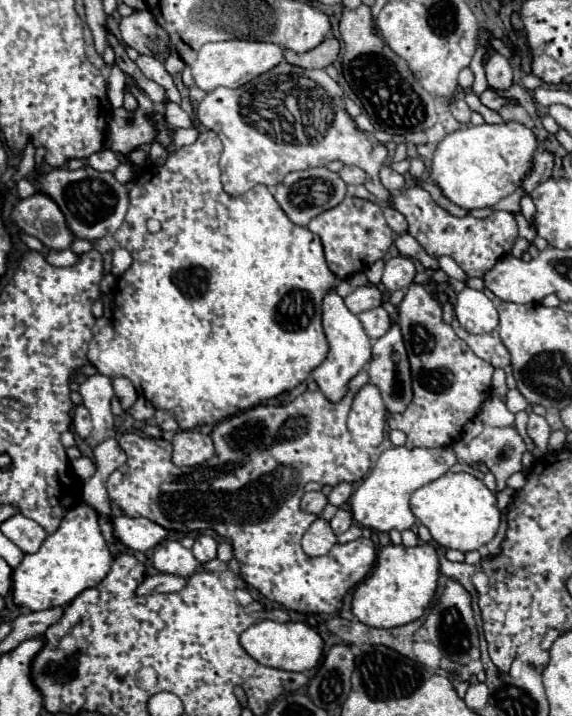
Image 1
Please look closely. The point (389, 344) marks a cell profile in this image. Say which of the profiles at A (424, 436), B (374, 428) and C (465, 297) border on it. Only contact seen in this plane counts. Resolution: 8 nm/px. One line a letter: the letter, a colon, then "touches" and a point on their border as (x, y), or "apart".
A: touches (409, 369)
B: touches (380, 395)
C: apart

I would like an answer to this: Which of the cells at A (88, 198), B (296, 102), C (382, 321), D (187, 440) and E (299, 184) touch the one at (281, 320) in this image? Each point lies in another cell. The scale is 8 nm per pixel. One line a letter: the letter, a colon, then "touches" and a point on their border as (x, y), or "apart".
A: touches (126, 211)
B: touches (220, 169)
C: apart
D: touches (188, 429)
E: touches (284, 211)

